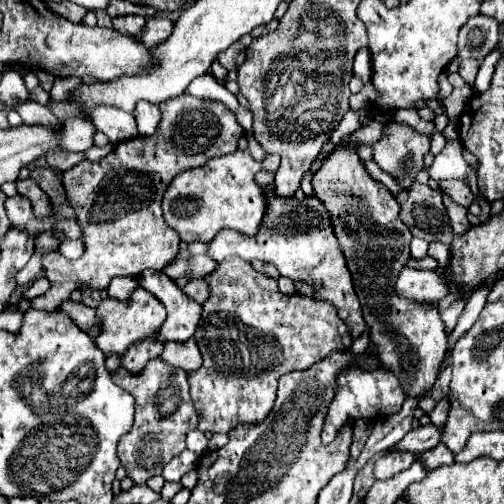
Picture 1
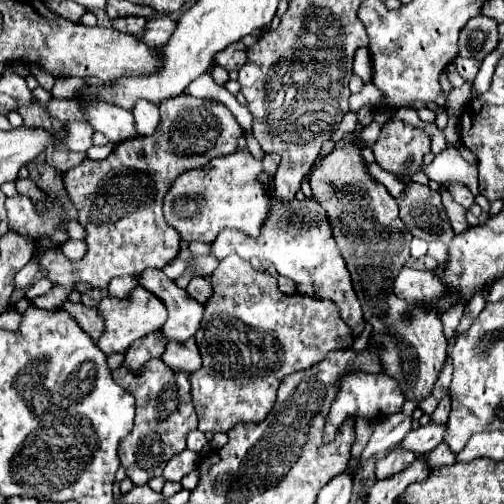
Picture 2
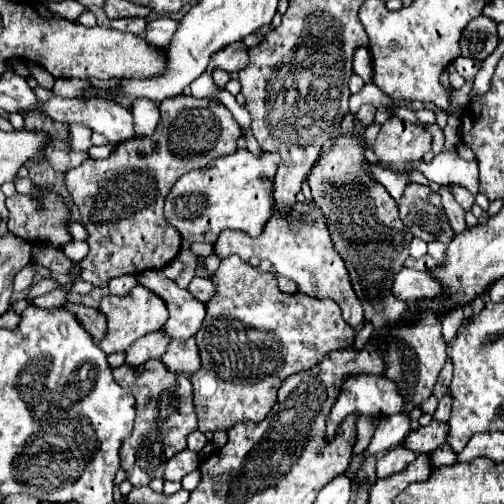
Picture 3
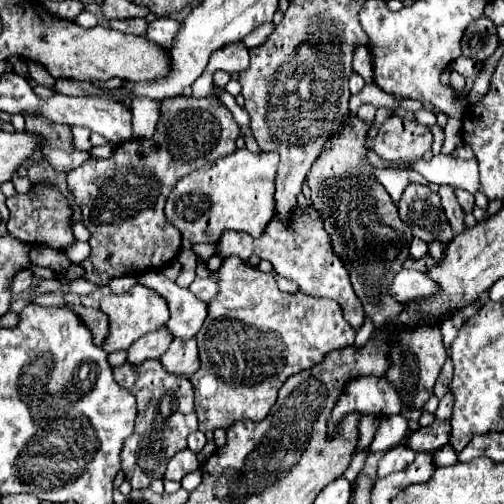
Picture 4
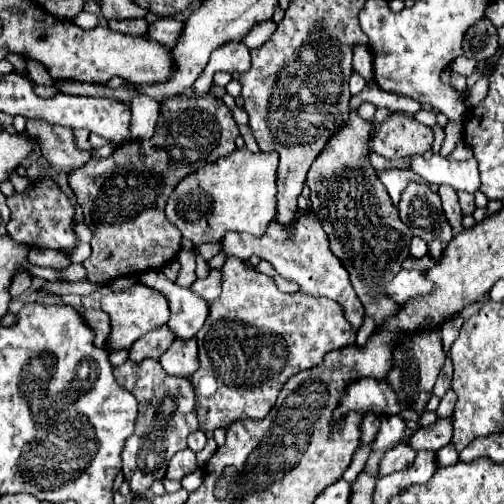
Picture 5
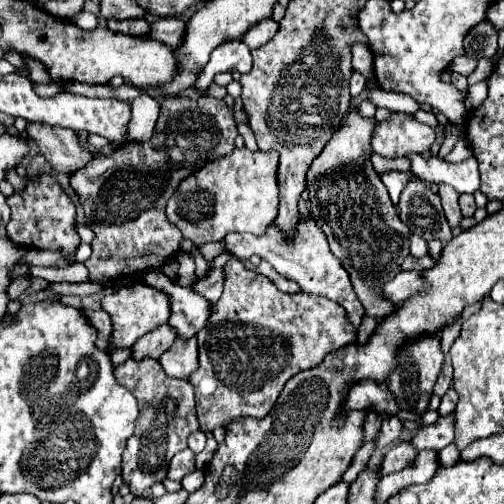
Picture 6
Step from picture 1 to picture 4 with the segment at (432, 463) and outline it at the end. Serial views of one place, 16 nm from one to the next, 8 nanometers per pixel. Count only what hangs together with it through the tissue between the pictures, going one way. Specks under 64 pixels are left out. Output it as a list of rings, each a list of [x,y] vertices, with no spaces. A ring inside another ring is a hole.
[[[444,444],[432,454],[432,462],[434,462],[434,466],[450,466],[450,464],[458,462],[456,456],[458,454],[454,452],[454,448],[448,448],[448,444]]]

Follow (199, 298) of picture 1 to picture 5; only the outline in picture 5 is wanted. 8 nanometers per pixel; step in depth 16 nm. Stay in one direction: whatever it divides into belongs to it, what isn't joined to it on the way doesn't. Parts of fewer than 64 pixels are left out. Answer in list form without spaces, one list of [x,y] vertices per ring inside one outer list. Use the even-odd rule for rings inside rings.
[[[220,268],[212,270],[206,278],[196,278],[190,290],[206,302],[216,300],[216,296],[220,296]]]

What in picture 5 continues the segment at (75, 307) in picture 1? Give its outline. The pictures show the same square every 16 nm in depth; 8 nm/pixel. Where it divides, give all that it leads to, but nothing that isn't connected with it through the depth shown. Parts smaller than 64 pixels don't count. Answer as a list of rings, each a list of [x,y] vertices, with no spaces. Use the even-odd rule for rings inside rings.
[[[76,306],[76,310],[80,310],[84,322],[92,328],[94,332],[94,344],[98,348],[104,348],[106,340],[108,340],[108,334],[110,334],[110,324],[108,324],[108,314],[102,312],[102,310],[92,310],[92,308],[84,308],[84,306]]]

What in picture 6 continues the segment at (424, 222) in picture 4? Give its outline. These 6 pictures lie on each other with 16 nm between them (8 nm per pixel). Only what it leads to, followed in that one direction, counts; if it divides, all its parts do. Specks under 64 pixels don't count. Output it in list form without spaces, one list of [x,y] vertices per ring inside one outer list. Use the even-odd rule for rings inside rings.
[[[410,180],[400,196],[400,220],[412,228],[414,234],[418,234],[424,240],[440,240],[450,242],[452,240],[452,228],[448,226],[448,220],[442,212],[440,196],[434,194],[428,184]]]

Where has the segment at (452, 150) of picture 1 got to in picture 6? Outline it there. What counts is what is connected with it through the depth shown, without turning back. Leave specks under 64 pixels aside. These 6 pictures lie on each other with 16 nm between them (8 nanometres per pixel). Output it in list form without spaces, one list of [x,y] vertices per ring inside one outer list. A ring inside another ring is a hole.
[[[411,154],[411,170],[423,180],[439,184],[450,184],[456,192],[474,194],[480,188],[476,158],[464,162],[447,162],[444,158],[433,156],[424,159],[419,154]]]

